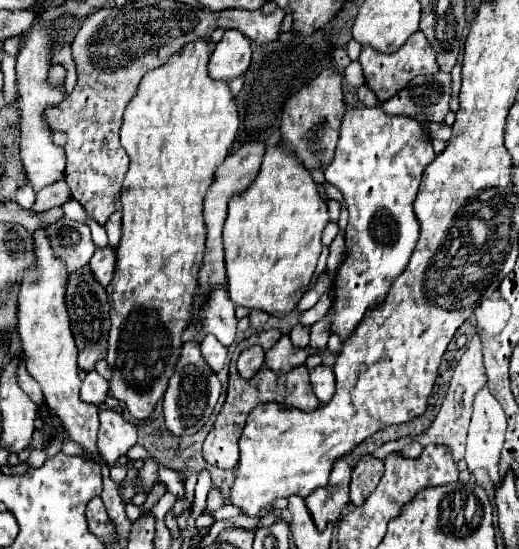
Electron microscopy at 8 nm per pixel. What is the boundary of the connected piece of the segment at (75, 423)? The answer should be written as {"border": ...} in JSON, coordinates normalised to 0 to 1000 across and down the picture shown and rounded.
{"border":[[[77,412],[66,426],[66,448],[73,466],[73,503],[50,503],[42,510],[39,543],[35,543],[35,608],[42,616],[46,645],[50,645],[50,674],[69,689],[77,699],[89,740],[119,765],[123,780],[131,783],[135,798],[158,812],[162,838],[197,842],[197,831],[189,823],[185,801],[189,801],[189,743],[181,736],[154,729],[154,685],[150,685],[150,638],[139,616],[135,601],[135,579],[123,557],[123,521],[131,506],[127,485],[119,485],[119,474],[112,474],[100,463],[96,441],[89,437],[85,412]]]}

